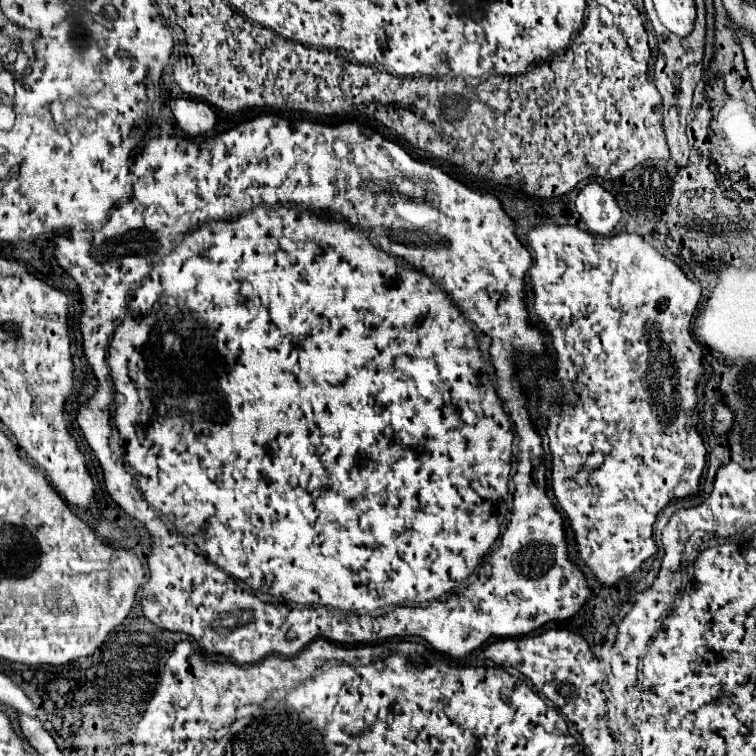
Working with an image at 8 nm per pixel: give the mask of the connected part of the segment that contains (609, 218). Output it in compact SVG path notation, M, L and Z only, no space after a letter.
M596 182L578 192L576 210L592 234L608 234L622 216L614 196Z

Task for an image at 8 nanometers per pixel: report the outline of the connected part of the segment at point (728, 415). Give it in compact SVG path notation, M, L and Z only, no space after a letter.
M722 402L716 404L716 422L714 422L714 430L716 430L718 434L726 434L726 430L728 430L730 424L732 424L732 420L734 420L732 412L728 412L728 408L726 408Z

